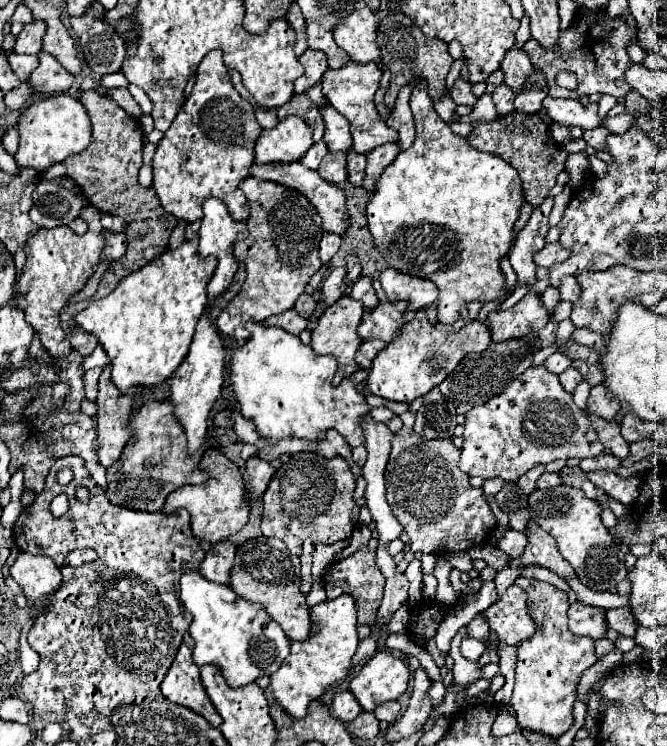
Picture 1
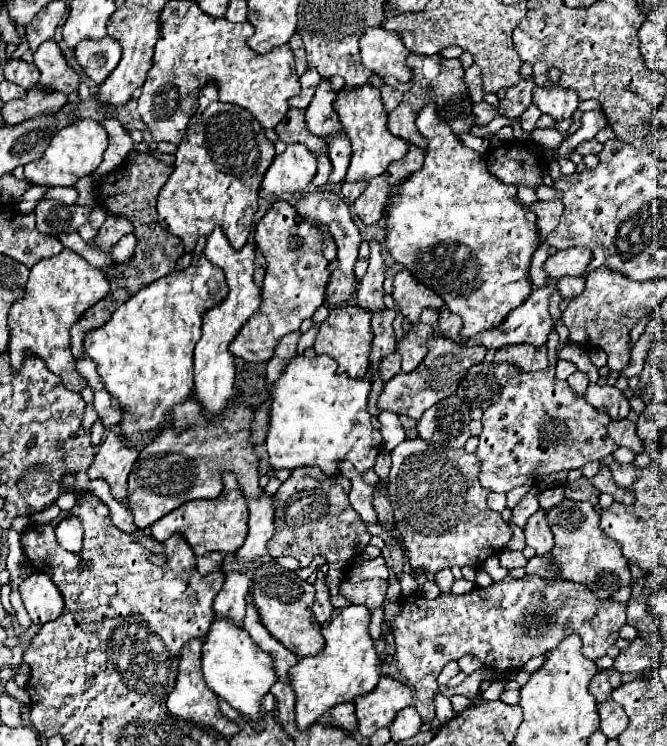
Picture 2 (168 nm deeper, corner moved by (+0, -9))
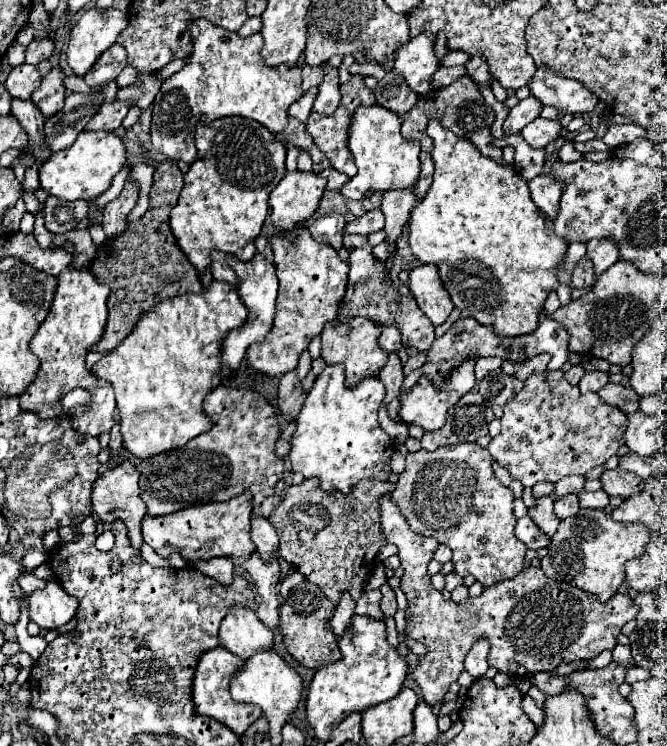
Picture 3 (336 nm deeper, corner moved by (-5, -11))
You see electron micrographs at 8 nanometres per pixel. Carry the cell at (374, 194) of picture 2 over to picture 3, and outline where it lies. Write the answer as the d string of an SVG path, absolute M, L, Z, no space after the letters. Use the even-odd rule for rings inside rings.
M370 211L362 217L356 217L354 221L350 221L344 229L344 233L362 233L362 235L370 235L374 231L384 229L384 215L382 211Z

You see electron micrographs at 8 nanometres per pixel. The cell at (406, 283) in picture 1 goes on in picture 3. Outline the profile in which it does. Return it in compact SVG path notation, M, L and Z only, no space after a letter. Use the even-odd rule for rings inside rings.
M420 265L410 271L410 291L422 309L422 313L434 323L442 325L454 309L454 303L448 291L442 285L438 267L434 265Z

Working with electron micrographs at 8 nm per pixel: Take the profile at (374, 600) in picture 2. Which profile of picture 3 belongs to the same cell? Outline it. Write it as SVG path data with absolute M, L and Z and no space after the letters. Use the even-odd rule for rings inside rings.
M388 583L382 585L380 591L382 591L380 609L382 609L382 613L384 613L386 617L392 617L392 615L396 613L396 609L398 609L398 605L396 605L396 595L394 595L394 591L392 591L392 587L390 587Z

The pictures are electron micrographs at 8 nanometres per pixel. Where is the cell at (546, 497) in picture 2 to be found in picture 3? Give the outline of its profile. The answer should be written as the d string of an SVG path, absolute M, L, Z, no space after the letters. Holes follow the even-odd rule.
M566 495L566 497L560 497L556 503L554 503L554 513L556 517L560 519L566 519L566 517L572 517L580 511L580 501L576 495Z

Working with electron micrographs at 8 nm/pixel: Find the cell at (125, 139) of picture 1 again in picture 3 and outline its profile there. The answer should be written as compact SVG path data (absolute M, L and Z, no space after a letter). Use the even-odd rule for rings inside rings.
M162 161L156 165L154 171L154 185L150 189L150 209L148 213L132 223L122 235L104 241L88 267L88 271L94 277L102 277L104 283L110 285L112 293L108 297L108 323L102 339L98 345L94 345L94 351L108 353L138 323L138 319L154 309L158 303L172 299L176 295L184 293L202 293L200 275L194 269L194 265L186 259L186 255L180 251L170 227L168 227L168 215L172 207L178 203L178 195L184 185L184 173L178 169L172 161Z

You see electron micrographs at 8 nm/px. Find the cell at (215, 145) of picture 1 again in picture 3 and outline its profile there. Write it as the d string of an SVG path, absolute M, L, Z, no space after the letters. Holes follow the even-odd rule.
M226 117L210 125L196 127L198 161L184 175L184 189L176 207L170 211L170 229L200 273L206 273L212 251L250 261L256 253L254 241L268 217L268 199L286 175L286 147L256 121Z

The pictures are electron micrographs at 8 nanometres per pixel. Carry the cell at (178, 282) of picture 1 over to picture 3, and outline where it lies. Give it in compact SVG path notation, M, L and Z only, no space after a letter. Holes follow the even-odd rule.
M214 281L202 295L178 295L174 299L166 299L160 307L154 307L154 311L144 315L138 321L138 327L134 327L134 331L114 351L92 367L92 373L98 379L106 379L116 391L120 431L124 437L124 447L132 455L138 459L148 459L158 453L184 447L196 435L210 431L212 423L204 415L204 397L222 381L222 339L232 329L242 327L246 319L248 311L238 291L224 281Z

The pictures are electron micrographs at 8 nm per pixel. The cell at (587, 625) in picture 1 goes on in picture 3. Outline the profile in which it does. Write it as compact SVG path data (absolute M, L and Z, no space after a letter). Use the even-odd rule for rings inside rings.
M388 495L382 497L380 513L382 531L388 537L388 543L394 543L400 549L398 559L404 567L400 589L408 599L406 635L430 649L428 655L420 657L414 671L422 697L430 705L436 705L450 683L460 677L468 649L482 637L486 637L492 647L490 665L498 667L498 671L510 671L514 677L522 677L538 671L550 673L560 663L592 659L604 649L614 649L622 625L638 615L638 607L632 603L630 595L616 593L608 603L602 603L588 591L546 577L538 567L526 567L514 579L484 589L480 597L464 599L462 603L446 601L442 593L432 587L428 575L428 563L440 543L434 537L414 533Z

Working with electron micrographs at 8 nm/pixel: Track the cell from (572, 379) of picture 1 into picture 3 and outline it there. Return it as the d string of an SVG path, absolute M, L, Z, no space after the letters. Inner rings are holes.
M592 371L586 373L578 385L580 393L588 393L588 391L600 391L606 383L610 381L610 373L600 373L600 371Z

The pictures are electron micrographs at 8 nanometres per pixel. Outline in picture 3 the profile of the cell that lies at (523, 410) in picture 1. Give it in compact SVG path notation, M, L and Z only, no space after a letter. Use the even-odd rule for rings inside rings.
M562 371L530 375L520 395L516 395L514 401L506 403L502 409L502 433L490 441L488 451L524 487L532 487L538 481L556 483L568 475L586 475L596 465L604 465L624 445L624 431L628 427L628 417L618 407L604 403L598 393L582 395L578 387L564 379Z

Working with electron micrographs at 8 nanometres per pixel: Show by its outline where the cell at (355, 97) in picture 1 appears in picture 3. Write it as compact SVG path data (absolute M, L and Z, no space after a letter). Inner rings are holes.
M358 107L350 127L350 151L354 155L358 173L340 189L346 199L362 201L368 199L368 193L406 189L412 187L420 175L420 143L402 137L400 133L402 119L388 111L386 107Z

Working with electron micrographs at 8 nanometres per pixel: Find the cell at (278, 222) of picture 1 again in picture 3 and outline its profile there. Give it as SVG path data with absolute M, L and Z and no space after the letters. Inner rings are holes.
M298 229L298 243L292 245L284 235L272 235L272 251L276 275L280 279L280 291L276 299L276 317L270 333L262 343L248 347L248 363L264 375L284 375L298 367L300 353L308 349L310 341L318 337L326 323L334 323L340 315L340 303L348 281L348 263L324 243L312 239L308 229Z

